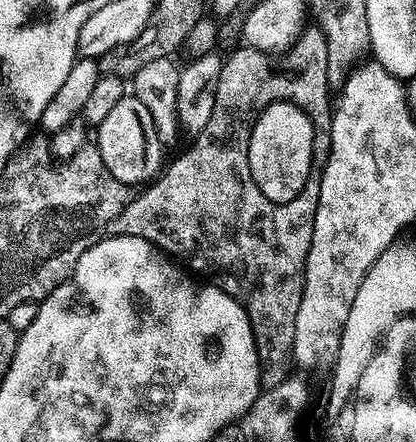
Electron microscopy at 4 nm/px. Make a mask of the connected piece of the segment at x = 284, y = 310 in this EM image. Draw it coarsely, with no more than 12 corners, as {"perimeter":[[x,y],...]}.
{"perimeter":[[327,41],[224,57],[195,150],[112,220],[247,310],[264,387],[288,381],[319,174],[288,203],[249,168],[292,102],[331,147]]}

